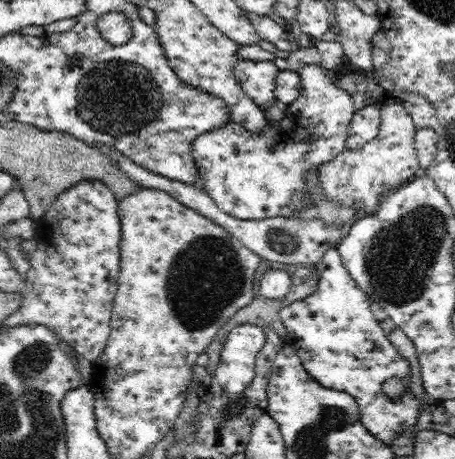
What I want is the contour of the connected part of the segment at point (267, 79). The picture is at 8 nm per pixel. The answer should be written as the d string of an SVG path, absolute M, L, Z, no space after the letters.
M238 58L234 64L234 75L244 93L264 112L277 100L275 96L276 76L279 72L275 61L253 61Z

